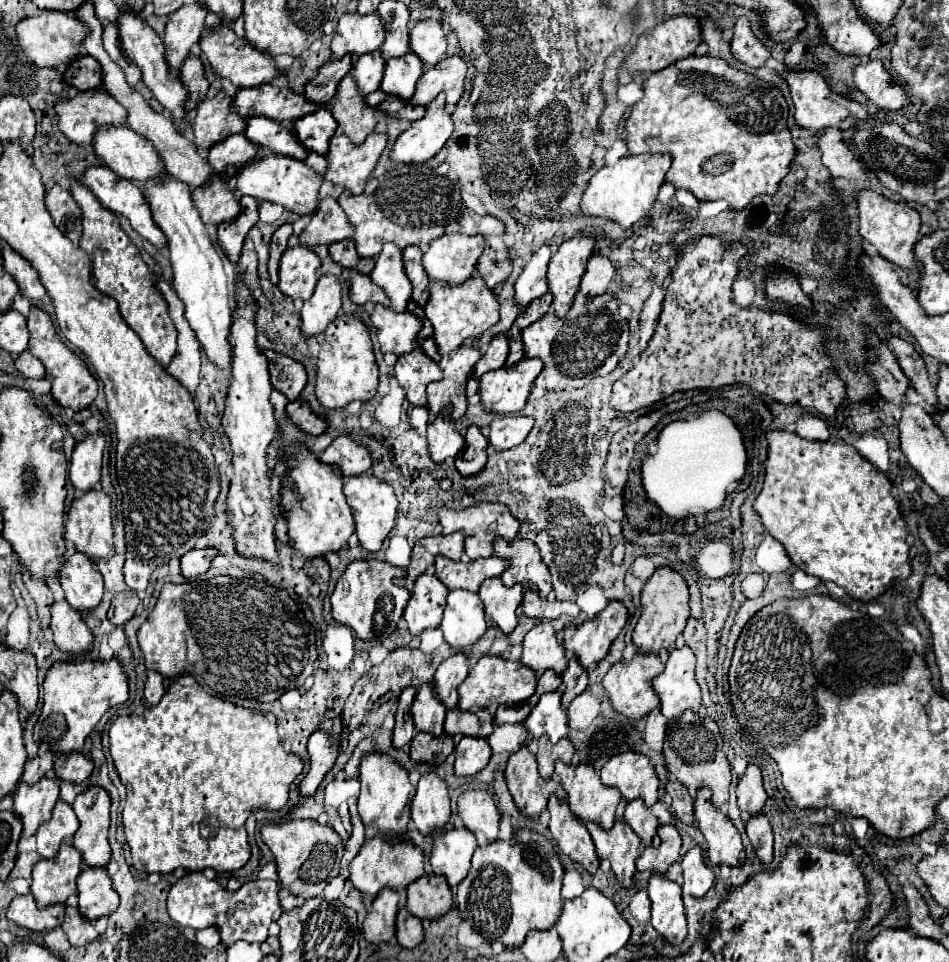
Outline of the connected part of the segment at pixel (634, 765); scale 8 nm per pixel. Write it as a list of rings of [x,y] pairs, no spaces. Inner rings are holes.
[[[632,750],[612,756],[600,770],[604,786],[618,788],[626,802],[642,798],[650,808],[658,802],[658,776],[644,754]]]

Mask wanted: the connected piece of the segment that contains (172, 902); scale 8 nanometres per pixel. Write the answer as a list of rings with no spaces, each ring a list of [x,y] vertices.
[[[188,872],[182,876],[168,894],[168,916],[182,926],[192,930],[202,930],[208,926],[218,926],[222,932],[222,944],[230,946],[236,940],[264,942],[268,938],[268,928],[282,914],[280,908],[280,882],[276,880],[254,880],[246,882],[238,892],[230,894],[216,880],[208,880],[202,872]]]

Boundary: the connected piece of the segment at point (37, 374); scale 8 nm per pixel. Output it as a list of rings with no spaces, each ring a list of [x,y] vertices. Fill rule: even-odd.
[[[24,350],[16,358],[16,368],[24,378],[44,378],[44,374],[46,374],[44,364],[38,358],[34,358],[28,350]]]

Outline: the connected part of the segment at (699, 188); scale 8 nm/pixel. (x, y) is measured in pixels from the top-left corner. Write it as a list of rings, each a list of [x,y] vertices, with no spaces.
[[[690,56],[690,58],[682,58],[678,62],[674,62],[672,66],[660,70],[660,72],[652,72],[646,76],[646,80],[642,82],[642,92],[644,98],[640,102],[636,102],[624,122],[624,134],[626,134],[626,146],[628,146],[628,156],[638,156],[638,154],[670,154],[672,156],[672,166],[666,174],[666,184],[672,184],[674,188],[684,188],[688,192],[692,192],[698,200],[726,200],[730,204],[732,210],[742,210],[754,196],[758,194],[774,194],[778,190],[778,182],[788,174],[788,166],[790,160],[796,152],[790,132],[788,132],[788,124],[786,124],[786,116],[788,116],[788,104],[782,96],[782,92],[772,86],[766,80],[760,80],[752,74],[740,72],[736,68],[730,68],[722,58],[710,58],[710,56]]]

